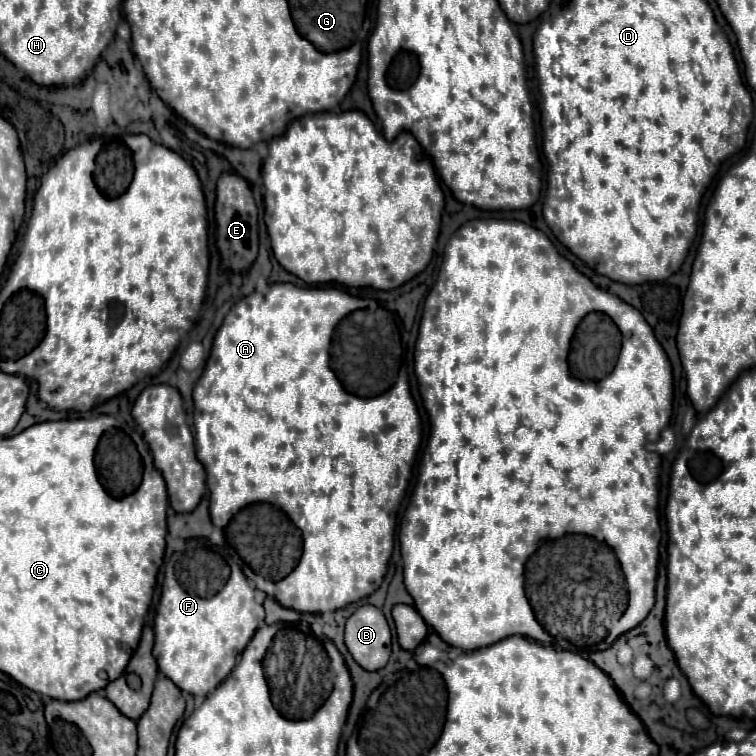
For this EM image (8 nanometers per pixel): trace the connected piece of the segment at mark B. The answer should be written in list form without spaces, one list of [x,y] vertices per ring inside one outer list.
[[[366,604],[346,620],[344,642],[358,666],[368,672],[382,670],[390,658],[392,636],[384,614]]]

